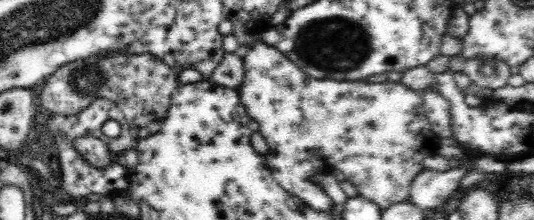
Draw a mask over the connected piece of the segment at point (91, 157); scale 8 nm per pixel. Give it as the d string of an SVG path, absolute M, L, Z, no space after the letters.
M83 134L71 140L73 150L93 168L107 170L109 166L125 166L133 172L133 168L139 164L139 156L135 148L127 148L121 152L111 152L103 136L91 136Z

